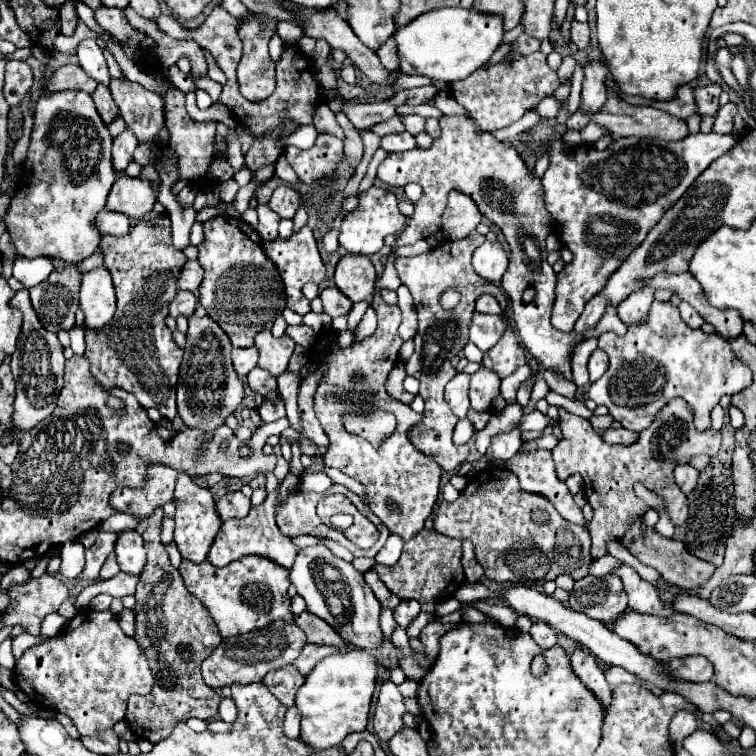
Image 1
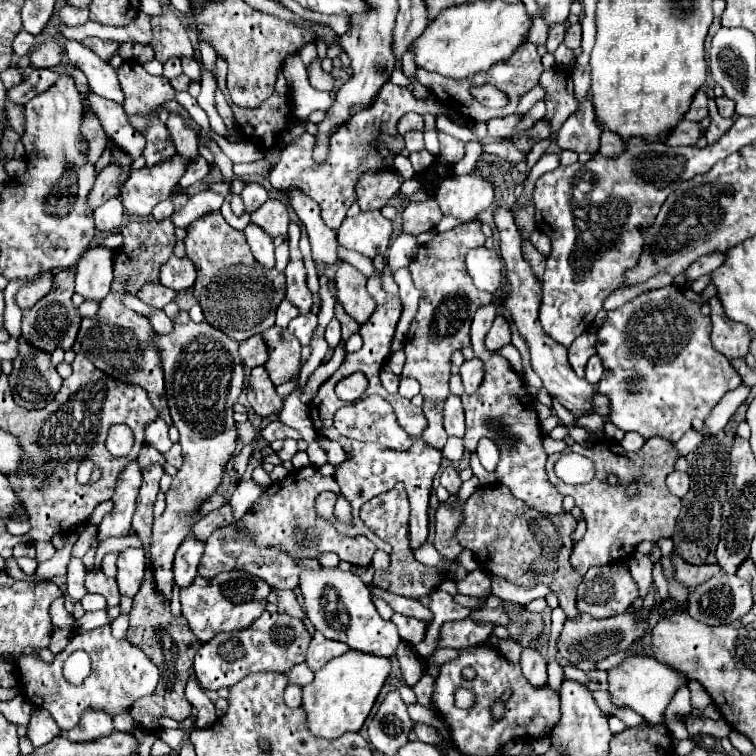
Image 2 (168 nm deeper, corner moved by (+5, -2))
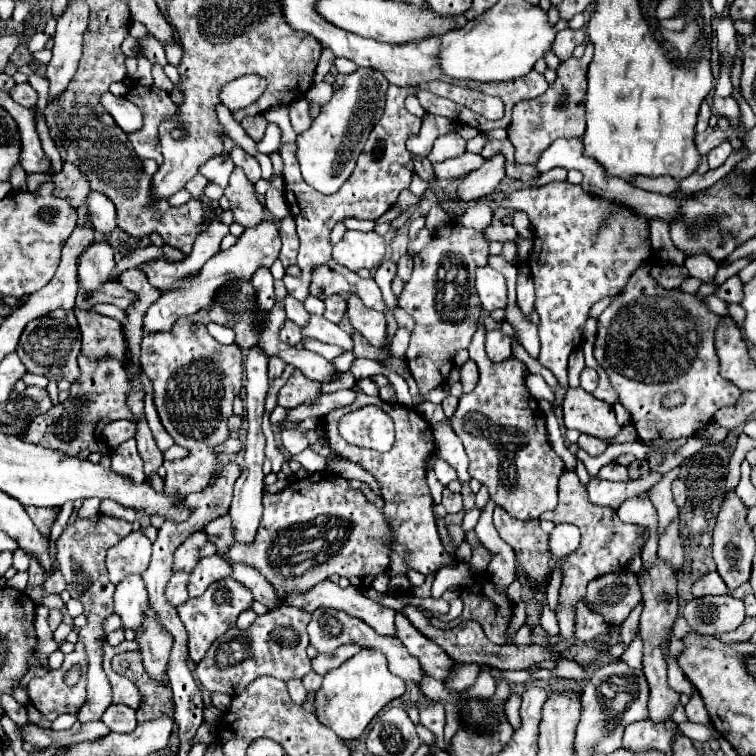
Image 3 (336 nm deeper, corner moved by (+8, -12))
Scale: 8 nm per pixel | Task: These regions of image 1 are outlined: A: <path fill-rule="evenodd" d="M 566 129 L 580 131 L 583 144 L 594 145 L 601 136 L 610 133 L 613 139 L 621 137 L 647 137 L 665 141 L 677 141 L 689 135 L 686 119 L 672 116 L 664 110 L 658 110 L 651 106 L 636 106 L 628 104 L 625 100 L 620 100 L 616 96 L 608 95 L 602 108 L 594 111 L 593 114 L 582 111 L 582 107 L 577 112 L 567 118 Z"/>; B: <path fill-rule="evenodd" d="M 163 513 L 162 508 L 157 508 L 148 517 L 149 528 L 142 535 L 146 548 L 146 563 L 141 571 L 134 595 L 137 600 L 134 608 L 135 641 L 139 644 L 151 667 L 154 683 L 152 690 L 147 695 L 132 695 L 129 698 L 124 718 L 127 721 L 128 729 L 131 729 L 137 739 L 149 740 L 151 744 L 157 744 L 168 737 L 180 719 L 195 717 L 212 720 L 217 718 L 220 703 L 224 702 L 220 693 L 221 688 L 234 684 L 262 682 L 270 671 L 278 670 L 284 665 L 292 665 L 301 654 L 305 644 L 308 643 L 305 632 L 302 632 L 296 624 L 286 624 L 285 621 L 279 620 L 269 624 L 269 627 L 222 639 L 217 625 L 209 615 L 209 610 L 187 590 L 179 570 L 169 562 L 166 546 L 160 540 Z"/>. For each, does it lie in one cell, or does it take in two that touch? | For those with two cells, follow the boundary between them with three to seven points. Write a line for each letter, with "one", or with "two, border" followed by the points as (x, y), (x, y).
A: two, border (580, 131), (588, 123), (594, 122), (608, 132)
B: two, border (222, 639), (199, 666), (202, 679), (219, 692)

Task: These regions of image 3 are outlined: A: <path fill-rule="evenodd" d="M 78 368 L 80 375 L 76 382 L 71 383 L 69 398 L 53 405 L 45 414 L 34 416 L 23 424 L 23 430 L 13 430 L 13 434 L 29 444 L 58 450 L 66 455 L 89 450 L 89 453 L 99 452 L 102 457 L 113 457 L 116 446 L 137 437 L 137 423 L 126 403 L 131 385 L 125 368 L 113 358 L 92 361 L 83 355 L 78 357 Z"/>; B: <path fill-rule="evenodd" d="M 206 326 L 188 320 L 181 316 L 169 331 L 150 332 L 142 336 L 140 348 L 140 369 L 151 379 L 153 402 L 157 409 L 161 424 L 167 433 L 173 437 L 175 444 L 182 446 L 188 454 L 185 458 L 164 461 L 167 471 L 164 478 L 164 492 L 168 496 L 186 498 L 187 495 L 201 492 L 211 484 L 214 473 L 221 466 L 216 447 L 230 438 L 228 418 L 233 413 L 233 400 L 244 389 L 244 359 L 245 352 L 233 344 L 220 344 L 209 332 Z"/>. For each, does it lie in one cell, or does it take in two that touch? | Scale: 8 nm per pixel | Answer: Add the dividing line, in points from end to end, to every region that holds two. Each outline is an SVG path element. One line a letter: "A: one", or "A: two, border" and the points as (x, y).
A: two, border (134, 420), (125, 418), (112, 420), (102, 430), (103, 439), (114, 448)
B: one

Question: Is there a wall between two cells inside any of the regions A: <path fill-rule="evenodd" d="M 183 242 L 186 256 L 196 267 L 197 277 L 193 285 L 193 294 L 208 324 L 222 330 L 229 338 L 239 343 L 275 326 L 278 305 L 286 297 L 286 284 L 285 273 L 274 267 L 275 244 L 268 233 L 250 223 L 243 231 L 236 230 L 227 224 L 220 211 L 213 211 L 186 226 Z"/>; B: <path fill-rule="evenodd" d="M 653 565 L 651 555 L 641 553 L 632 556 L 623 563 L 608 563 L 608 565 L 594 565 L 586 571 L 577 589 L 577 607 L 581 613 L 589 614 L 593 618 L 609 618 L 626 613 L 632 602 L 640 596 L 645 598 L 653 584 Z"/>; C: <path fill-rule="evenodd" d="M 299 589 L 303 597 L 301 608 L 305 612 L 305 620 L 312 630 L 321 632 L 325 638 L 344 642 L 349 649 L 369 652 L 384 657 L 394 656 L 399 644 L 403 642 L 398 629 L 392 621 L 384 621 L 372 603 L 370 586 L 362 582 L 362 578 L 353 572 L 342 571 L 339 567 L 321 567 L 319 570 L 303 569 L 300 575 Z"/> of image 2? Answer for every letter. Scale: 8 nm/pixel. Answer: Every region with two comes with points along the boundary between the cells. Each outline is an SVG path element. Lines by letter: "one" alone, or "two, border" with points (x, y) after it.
A: two, border (243, 231), (243, 236), (253, 258), (265, 268), (274, 267)
B: two, border (626, 561), (633, 578), (639, 595)
C: one

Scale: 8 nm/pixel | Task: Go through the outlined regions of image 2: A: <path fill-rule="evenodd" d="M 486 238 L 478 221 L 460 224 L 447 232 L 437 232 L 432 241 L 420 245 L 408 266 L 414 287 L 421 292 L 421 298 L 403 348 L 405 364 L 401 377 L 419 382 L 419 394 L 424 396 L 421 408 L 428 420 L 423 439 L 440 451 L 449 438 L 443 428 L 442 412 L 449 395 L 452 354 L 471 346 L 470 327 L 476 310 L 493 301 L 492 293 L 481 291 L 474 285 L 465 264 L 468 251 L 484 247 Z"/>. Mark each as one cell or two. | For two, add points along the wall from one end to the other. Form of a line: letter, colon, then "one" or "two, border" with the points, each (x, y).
A: one

